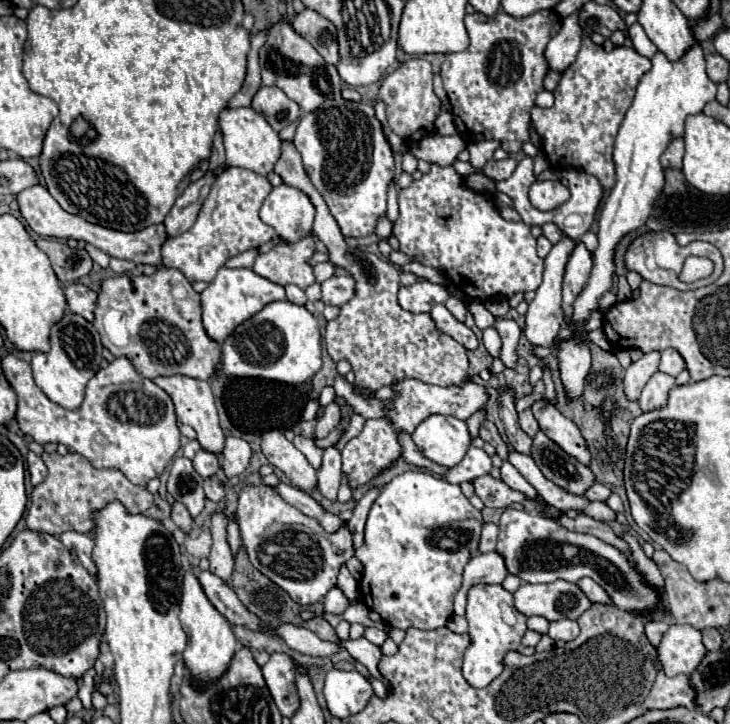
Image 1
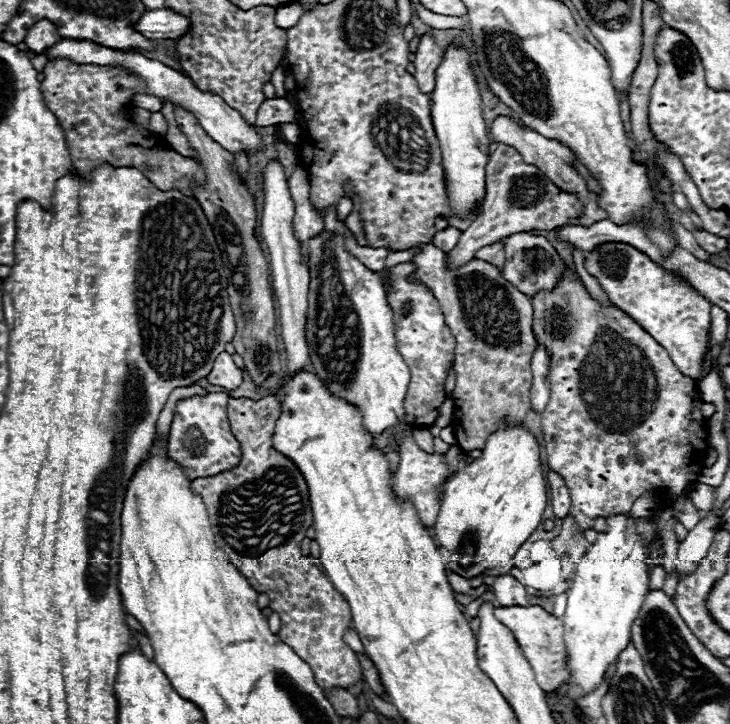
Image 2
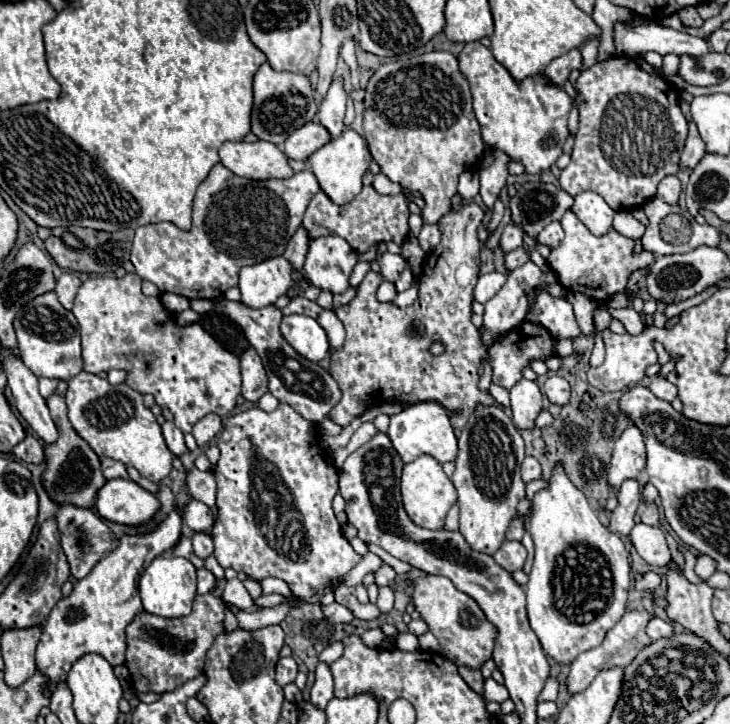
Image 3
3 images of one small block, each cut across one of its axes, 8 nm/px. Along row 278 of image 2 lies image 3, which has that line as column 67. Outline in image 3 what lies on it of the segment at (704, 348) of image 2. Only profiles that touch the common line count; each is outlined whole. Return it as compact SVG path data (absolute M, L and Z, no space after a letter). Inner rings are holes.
M178 508L178 510L172 510L168 514L168 518L158 526L158 530L154 530L150 534L124 536L120 540L118 548L114 552L110 552L106 558L102 558L86 578L78 580L68 598L62 598L54 606L54 610L46 618L46 624L42 628L42 636L40 636L40 642L38 642L38 648L36 648L36 668L44 676L48 676L48 684L44 686L44 696L50 698L50 688L54 688L54 684L64 682L68 672L70 672L70 666L78 658L82 658L84 654L100 654L112 666L124 664L124 660L126 660L126 634L124 634L124 630L130 624L130 620L142 610L138 580L140 580L142 572L148 568L148 564L156 556L162 556L162 554L166 554L166 552L170 552L174 548L174 544L180 540L180 530L182 530L182 510Z

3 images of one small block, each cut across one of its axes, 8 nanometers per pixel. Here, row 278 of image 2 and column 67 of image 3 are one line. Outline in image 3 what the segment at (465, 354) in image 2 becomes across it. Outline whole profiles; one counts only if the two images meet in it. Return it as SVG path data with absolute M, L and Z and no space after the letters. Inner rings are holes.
M52 394L48 398L48 408L50 408L52 420L54 420L60 436L54 444L46 446L46 468L42 472L44 490L50 496L50 500L56 502L58 506L72 504L72 506L78 506L78 508L94 508L94 496L98 494L98 488L102 488L102 484L106 484L106 478L102 476L102 468L100 468L100 458L74 432L74 428L70 428L64 398Z

